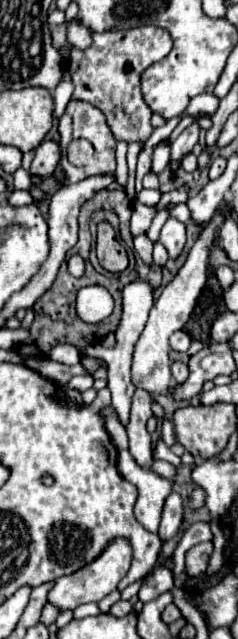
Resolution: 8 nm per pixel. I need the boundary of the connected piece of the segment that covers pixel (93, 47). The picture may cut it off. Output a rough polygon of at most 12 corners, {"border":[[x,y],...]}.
{"border":[[164,28],[92,32],[88,48],[68,48],[72,100],[106,116],[116,140],[152,134],[142,72],[172,48]]}

